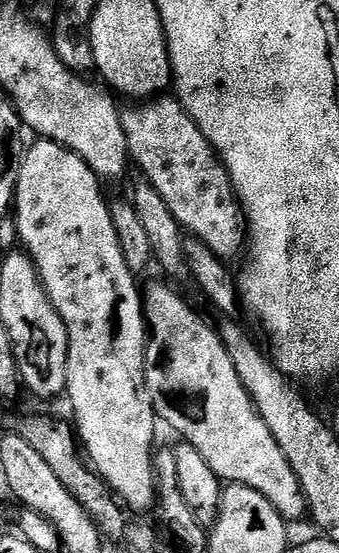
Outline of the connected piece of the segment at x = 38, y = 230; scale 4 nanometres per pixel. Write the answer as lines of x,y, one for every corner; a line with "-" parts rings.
36,140
26,150
19,159
16,172
16,236
23,253
32,257
48,299
52,301
66,326
66,399
72,405
74,429
87,461
103,478
108,489
128,510
130,508
136,514
144,514
158,502
156,473
152,464
154,447
157,445
158,419
152,410
144,383
146,323
142,290
139,285
136,287
138,278
123,260
118,235
111,222
109,203
104,202
100,195
101,179
96,177
96,173
77,154
57,142

